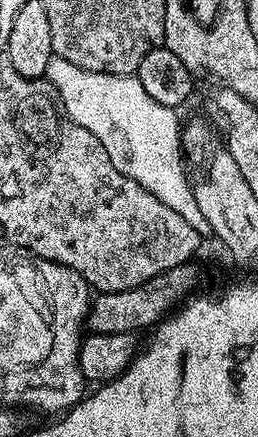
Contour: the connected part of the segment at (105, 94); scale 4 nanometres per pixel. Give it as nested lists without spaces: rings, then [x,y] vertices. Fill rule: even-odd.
[[[53,58],[48,63],[48,74],[46,76],[49,83],[54,85],[58,96],[58,102],[68,118],[73,119],[82,129],[90,129],[98,141],[102,141],[102,149],[114,161],[114,169],[142,185],[162,205],[170,205],[174,213],[179,213],[181,217],[186,217],[192,228],[200,235],[201,240],[208,241],[213,238],[210,229],[210,221],[202,217],[198,210],[198,201],[194,201],[194,193],[190,182],[189,172],[186,170],[186,159],[180,149],[180,128],[182,119],[179,119],[177,108],[158,105],[146,89],[136,80],[135,75],[111,75],[110,73],[94,73],[93,71],[83,71],[78,65],[74,65],[65,59]]]

